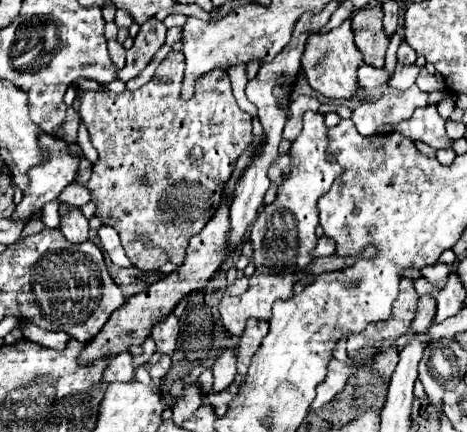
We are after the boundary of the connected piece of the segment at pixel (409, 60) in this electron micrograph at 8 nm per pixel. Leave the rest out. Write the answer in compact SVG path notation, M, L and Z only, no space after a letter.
M399 45L399 51L397 51L397 59L399 63L405 63L405 65L413 65L417 59L416 52L409 47L409 45Z

